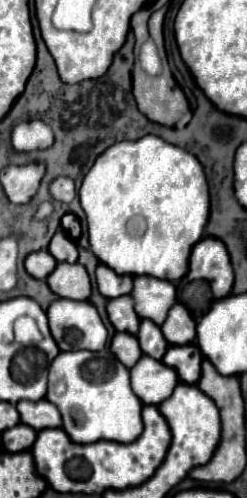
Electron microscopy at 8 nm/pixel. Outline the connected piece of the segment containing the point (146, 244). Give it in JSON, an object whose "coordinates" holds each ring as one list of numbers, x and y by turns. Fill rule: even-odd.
{"coordinates":[[145,135,137,141,115,143,89,169,79,197,87,215,91,251,103,265,111,267,119,275,151,275,171,283,179,281,187,273,189,253,193,245,201,241,209,219,207,179,201,163,191,153,155,135],[135,223,143,223,143,231,139,235,135,235]]}

